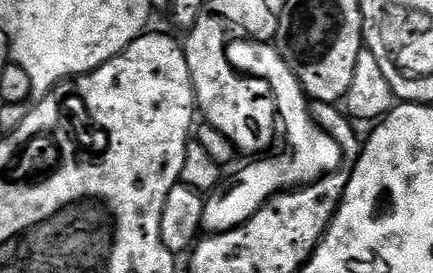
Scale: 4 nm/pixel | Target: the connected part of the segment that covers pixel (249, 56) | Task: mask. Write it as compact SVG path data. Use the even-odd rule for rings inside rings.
M256 38L233 41L229 45L228 59L232 67L242 75L263 79L271 85L283 133L285 131L287 135L287 151L273 157L260 158L263 160L249 163L241 172L236 172L232 178L237 182L237 191L229 188L229 199L217 199L212 194L206 198L201 225L209 233L229 231L245 223L274 195L316 182L323 174L340 170L344 164L341 146L329 135L326 128L318 126L314 121L309 98L302 83L298 81L293 67L286 62L272 42Z

